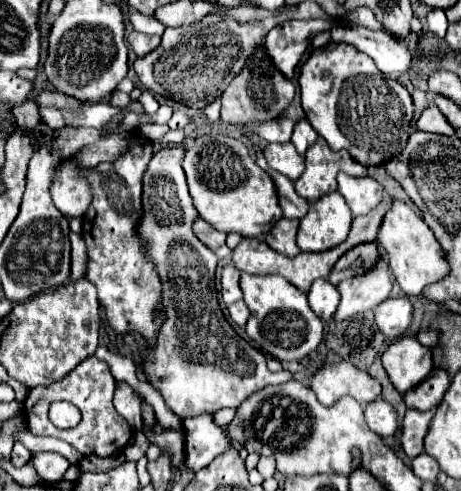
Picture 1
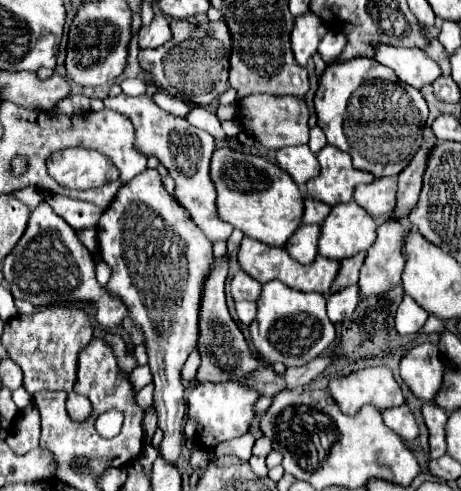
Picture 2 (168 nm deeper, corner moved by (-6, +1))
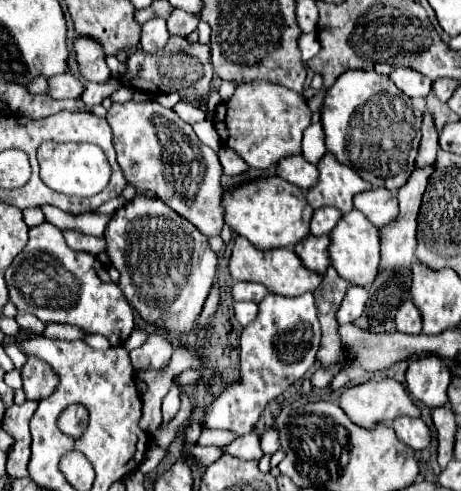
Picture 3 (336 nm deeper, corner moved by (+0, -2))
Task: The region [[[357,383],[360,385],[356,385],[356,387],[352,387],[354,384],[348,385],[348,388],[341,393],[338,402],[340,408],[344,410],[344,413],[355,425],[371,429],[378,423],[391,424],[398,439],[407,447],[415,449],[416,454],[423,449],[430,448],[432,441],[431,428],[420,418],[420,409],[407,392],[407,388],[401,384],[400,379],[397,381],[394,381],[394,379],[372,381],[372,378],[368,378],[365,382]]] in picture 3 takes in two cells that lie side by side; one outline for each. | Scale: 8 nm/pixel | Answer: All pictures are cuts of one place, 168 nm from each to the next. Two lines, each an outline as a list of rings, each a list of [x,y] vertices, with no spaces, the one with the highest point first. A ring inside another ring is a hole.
[[[368,378],[367,381],[357,382],[360,385],[352,387],[354,384],[348,385],[339,397],[339,405],[348,418],[355,425],[365,429],[371,429],[378,423],[391,424],[394,419],[401,416],[412,418],[420,418],[421,411],[415,404],[412,396],[407,392],[407,388],[401,384],[400,379],[382,379],[382,381],[372,381]]]
[[[401,416],[391,423],[398,439],[407,447],[415,449],[416,454],[430,448],[432,441],[431,428],[421,418]]]

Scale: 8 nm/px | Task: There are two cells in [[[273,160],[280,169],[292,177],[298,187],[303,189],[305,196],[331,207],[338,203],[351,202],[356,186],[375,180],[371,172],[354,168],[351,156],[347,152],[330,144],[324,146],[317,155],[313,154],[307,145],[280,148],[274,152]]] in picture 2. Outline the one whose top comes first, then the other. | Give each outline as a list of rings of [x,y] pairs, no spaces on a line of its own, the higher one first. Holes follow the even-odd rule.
[[[324,146],[317,159],[320,172],[308,180],[303,192],[305,196],[328,206],[351,202],[356,186],[375,180],[371,172],[354,168],[351,156],[336,146]]]
[[[307,145],[280,148],[274,152],[273,160],[302,189],[320,172],[317,155]]]

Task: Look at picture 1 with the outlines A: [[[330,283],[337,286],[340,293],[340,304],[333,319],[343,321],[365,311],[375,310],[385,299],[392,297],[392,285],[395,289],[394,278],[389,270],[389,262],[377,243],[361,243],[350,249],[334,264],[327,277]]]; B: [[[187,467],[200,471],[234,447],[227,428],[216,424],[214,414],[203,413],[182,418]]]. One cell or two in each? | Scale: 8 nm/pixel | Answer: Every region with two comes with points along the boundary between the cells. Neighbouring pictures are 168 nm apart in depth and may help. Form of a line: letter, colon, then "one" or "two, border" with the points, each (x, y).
A: two, border (382, 253), (364, 273), (344, 279), (337, 286)
B: one

